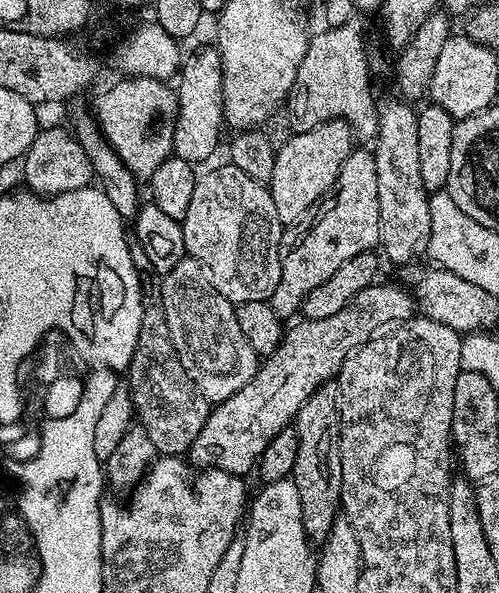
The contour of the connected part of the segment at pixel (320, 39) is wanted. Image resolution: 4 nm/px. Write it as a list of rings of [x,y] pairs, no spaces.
[[[349,22],[333,28],[325,27],[311,37],[306,50],[306,58],[302,58],[302,66],[298,66],[298,74],[294,78],[294,86],[288,92],[286,107],[288,117],[296,132],[305,132],[322,122],[331,120],[345,120],[352,127],[353,133],[364,140],[371,141],[380,130],[378,122],[378,96],[372,93],[372,76],[368,73],[368,48],[364,45],[364,32],[356,25]]]

